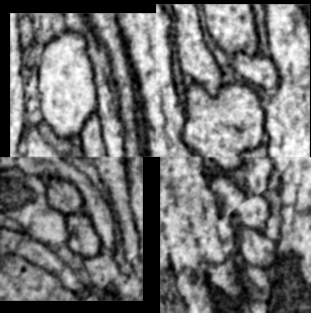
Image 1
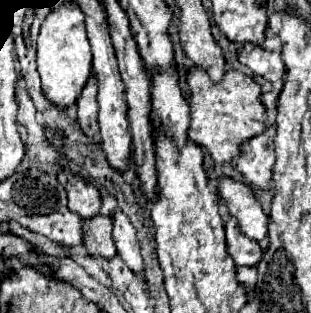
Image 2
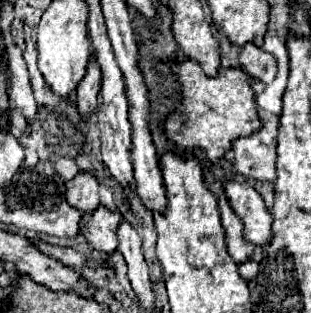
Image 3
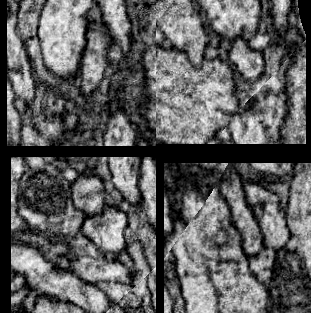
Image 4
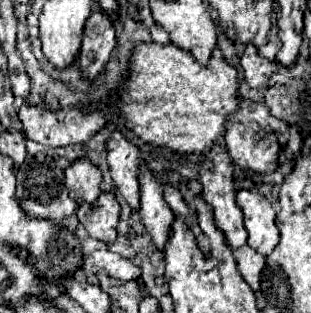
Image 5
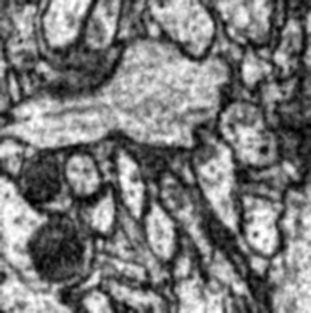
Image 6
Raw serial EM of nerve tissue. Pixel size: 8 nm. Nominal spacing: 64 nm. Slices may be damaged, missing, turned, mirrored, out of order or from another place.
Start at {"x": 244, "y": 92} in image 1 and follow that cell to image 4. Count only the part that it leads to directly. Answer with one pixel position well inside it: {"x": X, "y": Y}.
{"x": 178, "y": 105}

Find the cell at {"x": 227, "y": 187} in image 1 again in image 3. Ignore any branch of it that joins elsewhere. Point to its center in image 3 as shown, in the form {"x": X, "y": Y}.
{"x": 248, "y": 205}

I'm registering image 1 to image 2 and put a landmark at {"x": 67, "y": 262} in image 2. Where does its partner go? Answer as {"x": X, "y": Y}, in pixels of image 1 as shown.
{"x": 48, "y": 254}

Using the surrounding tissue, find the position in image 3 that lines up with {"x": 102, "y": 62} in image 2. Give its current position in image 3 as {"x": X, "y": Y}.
{"x": 102, "y": 62}

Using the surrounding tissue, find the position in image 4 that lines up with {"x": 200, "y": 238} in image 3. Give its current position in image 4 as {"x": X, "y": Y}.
{"x": 213, "y": 237}

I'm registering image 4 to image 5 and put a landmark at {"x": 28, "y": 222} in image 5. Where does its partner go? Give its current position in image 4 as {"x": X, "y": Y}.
{"x": 33, "y": 229}

